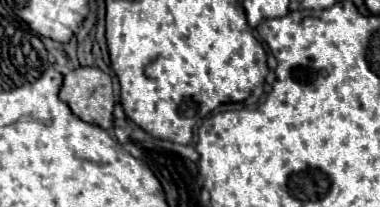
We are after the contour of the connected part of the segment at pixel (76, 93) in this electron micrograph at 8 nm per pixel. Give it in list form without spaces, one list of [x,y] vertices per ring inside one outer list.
[[[78,67],[64,75],[60,87],[60,99],[68,103],[74,115],[86,123],[94,123],[106,131],[112,129],[114,111],[114,91],[108,73],[92,67]]]

